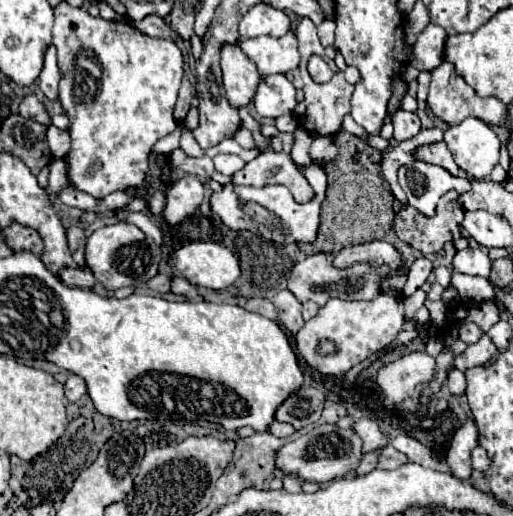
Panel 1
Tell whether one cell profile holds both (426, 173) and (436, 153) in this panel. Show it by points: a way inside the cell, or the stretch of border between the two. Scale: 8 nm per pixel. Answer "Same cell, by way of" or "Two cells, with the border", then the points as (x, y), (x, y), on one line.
Two cells, with the border (415, 160), (421, 160), (422, 162), (429, 162), (430, 164), (442, 166), (442, 168), (449, 170), (454, 176), (460, 178), (467, 178), (471, 181)

